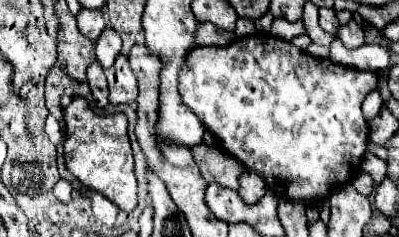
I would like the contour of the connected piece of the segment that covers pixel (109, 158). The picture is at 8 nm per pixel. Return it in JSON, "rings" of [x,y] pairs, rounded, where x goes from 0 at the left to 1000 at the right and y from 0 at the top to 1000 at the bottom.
{"rings":[[[185,409],[180,435],[160,460],[160,519],[165,713],[190,738],[206,781],[256,814],[306,890],[336,890],[346,831],[346,764],[336,738],[336,654],[316,561],[316,485],[241,485],[216,418]]]}

